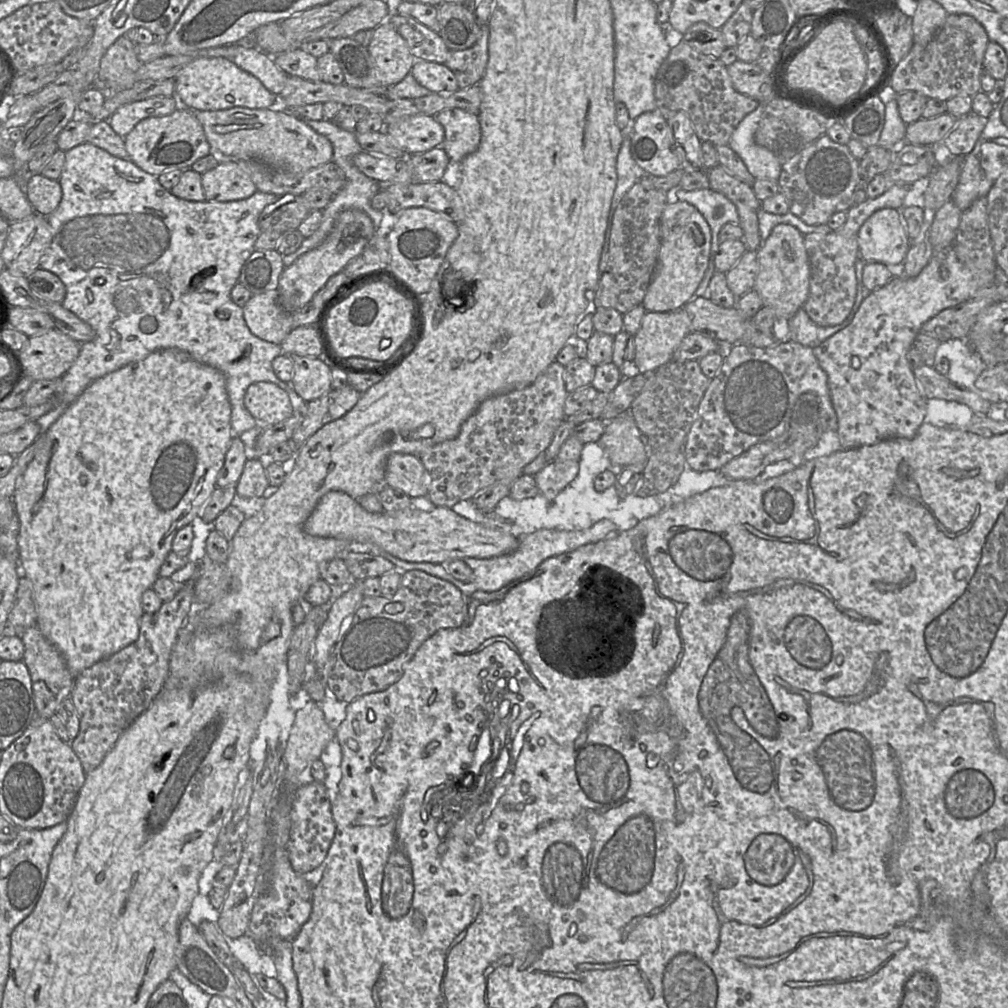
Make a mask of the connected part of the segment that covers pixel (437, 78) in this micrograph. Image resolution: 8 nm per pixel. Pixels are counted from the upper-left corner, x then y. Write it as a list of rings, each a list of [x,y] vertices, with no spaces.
[[[416,60],[411,73],[421,86],[432,93],[453,93],[459,89],[455,74],[444,63]]]

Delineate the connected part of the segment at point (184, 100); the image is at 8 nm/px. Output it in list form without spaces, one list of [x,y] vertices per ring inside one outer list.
[[[202,57],[187,64],[175,78],[175,95],[180,104],[192,110],[223,110],[233,107],[250,109],[272,108],[279,103],[278,96],[270,92],[262,82],[224,57]]]

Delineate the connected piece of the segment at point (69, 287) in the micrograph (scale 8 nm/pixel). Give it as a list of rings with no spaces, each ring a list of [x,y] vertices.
[[[88,142],[65,152],[58,181],[62,198],[56,210],[47,216],[51,244],[41,257],[39,268],[53,273],[62,281],[66,294],[61,305],[89,324],[95,331],[95,337],[81,343],[78,357],[60,378],[53,408],[37,419],[40,434],[46,433],[96,379],[142,360],[152,352],[178,349],[223,373],[231,404],[232,431],[252,454],[262,425],[244,405],[248,386],[260,381],[277,384],[288,393],[294,411],[306,403],[291,382],[280,380],[274,373],[272,362],[283,353],[281,346],[255,336],[244,320],[243,308],[231,299],[231,290],[238,282],[241,268],[255,251],[254,244],[261,234],[260,214],[280,196],[257,190],[248,198],[228,202],[185,200],[174,196],[159,183],[157,176],[140,169],[130,159],[115,157]]]

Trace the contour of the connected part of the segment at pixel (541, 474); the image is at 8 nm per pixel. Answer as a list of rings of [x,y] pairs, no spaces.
[[[553,460],[534,475],[540,494],[553,501],[556,496],[568,486],[578,475],[579,461]]]

